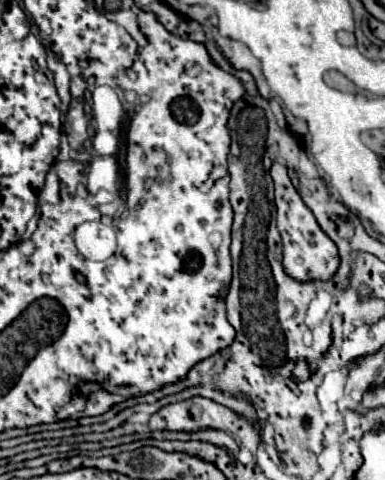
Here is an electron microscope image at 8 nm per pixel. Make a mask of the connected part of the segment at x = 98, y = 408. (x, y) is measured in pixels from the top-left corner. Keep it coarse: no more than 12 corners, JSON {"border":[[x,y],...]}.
{"border":[[106,388],[86,398],[82,416],[98,416],[126,396]]}

